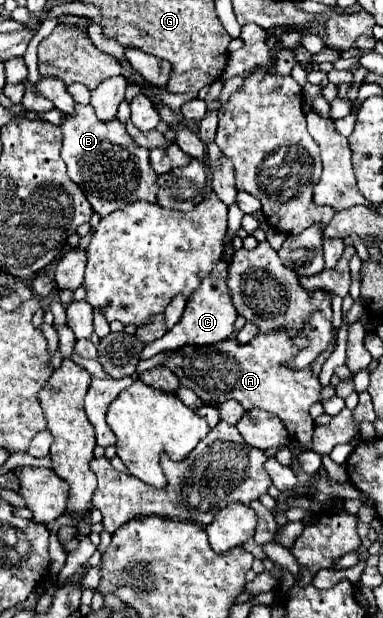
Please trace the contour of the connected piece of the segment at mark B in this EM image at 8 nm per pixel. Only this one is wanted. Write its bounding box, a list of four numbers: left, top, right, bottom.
[62,104,158,216]

